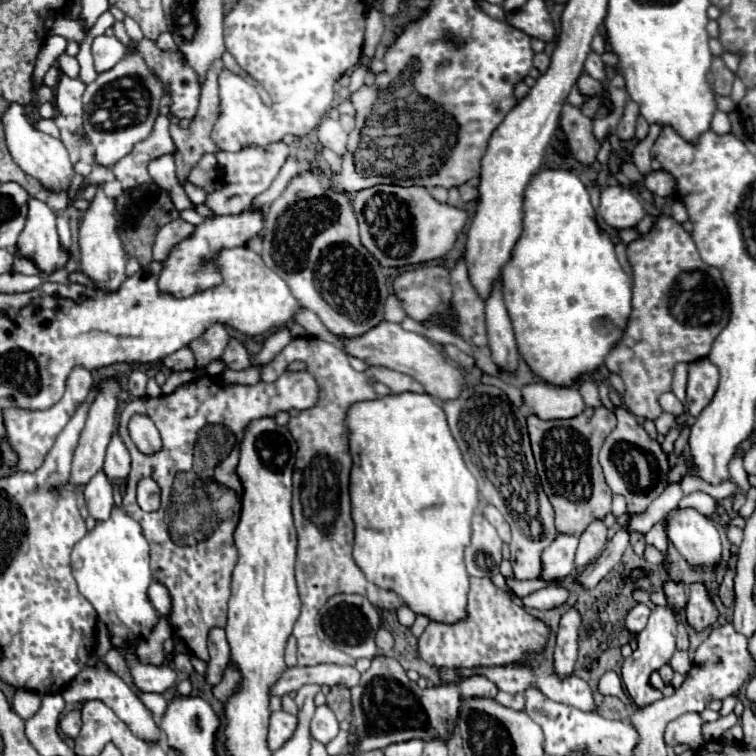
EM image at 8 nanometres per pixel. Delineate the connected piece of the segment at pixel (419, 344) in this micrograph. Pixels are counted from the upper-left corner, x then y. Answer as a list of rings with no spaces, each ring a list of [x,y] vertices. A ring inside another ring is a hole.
[[[380,322],[380,326],[374,326],[372,330],[356,336],[356,338],[340,338],[344,344],[344,352],[348,356],[364,360],[368,366],[384,366],[390,370],[396,370],[400,374],[412,376],[416,382],[424,386],[424,390],[434,396],[436,400],[454,400],[462,388],[464,388],[464,378],[460,368],[450,366],[444,356],[438,352],[434,344],[430,344],[424,336],[416,332],[404,330],[400,324],[394,322]]]

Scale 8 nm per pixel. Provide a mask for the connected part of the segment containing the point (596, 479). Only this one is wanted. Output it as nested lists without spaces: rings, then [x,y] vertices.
[[[586,408],[584,414],[570,420],[540,420],[528,416],[528,434],[538,466],[542,488],[556,512],[556,530],[560,534],[580,536],[590,522],[602,520],[610,512],[612,492],[604,482],[598,452],[604,438],[614,430],[614,412],[602,408]]]

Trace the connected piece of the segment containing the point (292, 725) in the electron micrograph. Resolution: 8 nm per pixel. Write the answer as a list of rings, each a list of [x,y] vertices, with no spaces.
[[[280,710],[280,712],[272,712],[270,716],[270,732],[268,732],[268,748],[270,750],[278,750],[286,740],[292,738],[292,734],[296,732],[298,720],[296,716]]]

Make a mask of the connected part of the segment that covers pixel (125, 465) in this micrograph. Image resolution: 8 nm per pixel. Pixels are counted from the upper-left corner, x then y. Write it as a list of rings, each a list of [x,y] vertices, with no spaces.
[[[118,434],[112,436],[108,450],[106,450],[106,460],[104,460],[104,474],[116,482],[116,486],[120,488],[122,484],[128,484],[128,472],[130,472],[130,454],[124,446],[124,442],[120,440]]]

